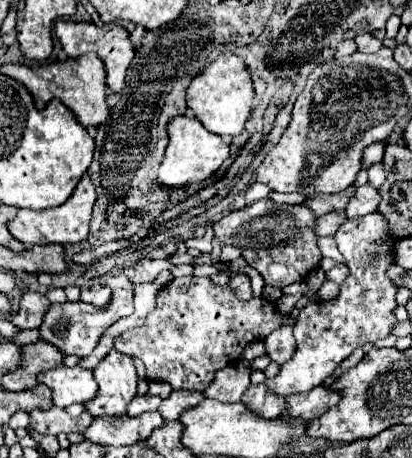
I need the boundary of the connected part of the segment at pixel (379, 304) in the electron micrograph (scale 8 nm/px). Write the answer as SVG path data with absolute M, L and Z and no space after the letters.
M377 211L371 215L363 215L359 219L347 219L337 235L337 247L347 261L349 275L341 283L341 293L337 299L323 303L311 303L299 313L299 323L293 327L297 339L297 351L281 367L281 373L273 379L267 379L265 385L269 391L281 397L289 397L293 393L309 391L311 387L321 385L333 371L339 367L343 359L347 359L357 347L363 347L367 341L375 343L385 339L395 327L395 283L387 277L387 269L393 267L389 249L393 235L387 235L387 219Z

